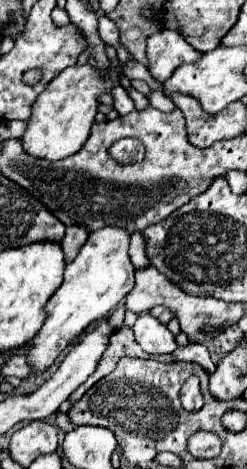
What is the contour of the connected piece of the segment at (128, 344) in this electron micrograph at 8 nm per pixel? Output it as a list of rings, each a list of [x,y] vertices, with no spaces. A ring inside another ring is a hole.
[[[119,329],[117,333],[111,335],[107,349],[105,349],[103,357],[101,357],[99,363],[97,363],[97,369],[89,375],[89,379],[87,379],[83,385],[79,385],[79,387],[75,389],[75,393],[73,393],[69,399],[71,399],[73,403],[79,401],[81,395],[95,383],[95,379],[99,379],[99,377],[103,377],[103,375],[107,375],[107,373],[111,373],[111,371],[115,369],[115,365],[117,365],[117,361],[119,361],[121,357],[141,357],[141,359],[151,359],[151,357],[155,357],[155,355],[145,353],[145,351],[137,345],[135,335],[133,335],[131,329]]]

